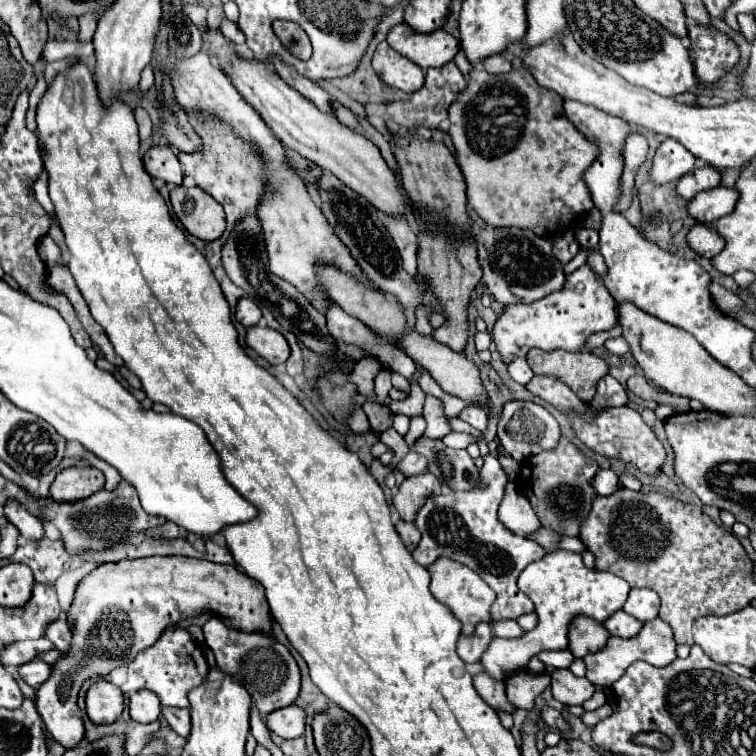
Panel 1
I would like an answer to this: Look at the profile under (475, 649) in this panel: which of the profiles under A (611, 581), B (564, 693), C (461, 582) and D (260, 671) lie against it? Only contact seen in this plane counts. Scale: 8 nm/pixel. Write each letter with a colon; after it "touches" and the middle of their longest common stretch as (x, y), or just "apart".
A: touches (485, 649)
B: apart
C: touches (475, 628)
D: apart

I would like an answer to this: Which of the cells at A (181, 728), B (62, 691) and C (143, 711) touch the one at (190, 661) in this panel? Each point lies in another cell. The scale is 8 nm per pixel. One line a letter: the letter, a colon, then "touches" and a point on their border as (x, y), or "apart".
A: touches (175, 707)
B: touches (151, 645)
C: touches (149, 690)

